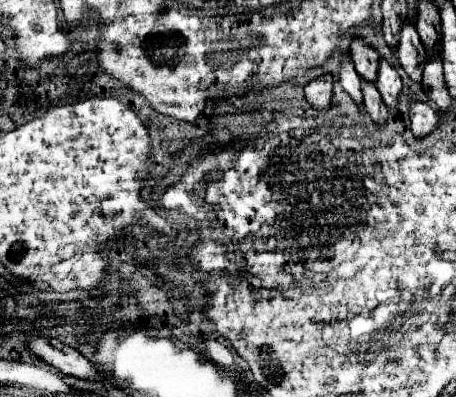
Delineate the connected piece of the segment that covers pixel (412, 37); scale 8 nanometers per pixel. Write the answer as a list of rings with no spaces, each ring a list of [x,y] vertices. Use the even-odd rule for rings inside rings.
[[[406,20],[406,24],[402,24],[402,32],[398,32],[398,46],[396,46],[396,56],[400,66],[406,70],[406,74],[420,82],[422,78],[422,68],[426,62],[426,48],[414,28],[414,24],[410,24]]]

